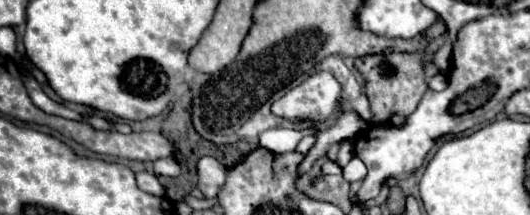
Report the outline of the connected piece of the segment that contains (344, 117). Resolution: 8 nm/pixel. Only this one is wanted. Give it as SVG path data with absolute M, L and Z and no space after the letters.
M347 111L341 113L339 119L337 119L329 129L325 129L323 133L317 135L315 145L307 151L305 159L303 159L303 161L299 163L299 167L297 167L297 177L303 177L305 173L309 173L309 171L313 169L315 161L321 159L321 157L327 153L327 149L329 149L331 143L343 141L343 137L351 137L351 135L357 137L359 131L363 131L365 127L367 127L367 123L361 121L355 113L347 113Z

